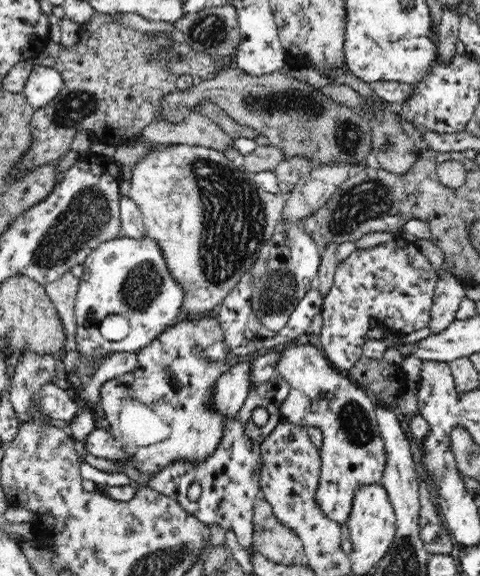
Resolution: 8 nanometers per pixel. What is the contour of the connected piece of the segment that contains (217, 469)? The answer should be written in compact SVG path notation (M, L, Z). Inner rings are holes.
M227 418L224 435L213 456L200 463L175 461L166 469L156 472L147 485L149 488L174 498L183 508L207 525L219 524L223 528L233 528L238 538L238 544L243 544L245 550L251 550L253 515L255 496L259 492L261 461L260 446L246 435L243 423L234 418ZM193 483L201 485L202 493L197 500L188 497L189 487Z

